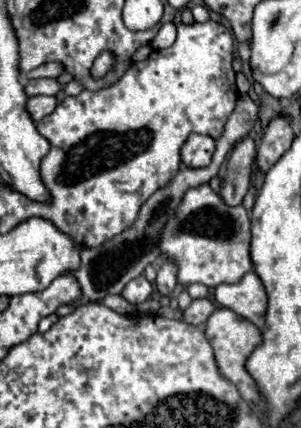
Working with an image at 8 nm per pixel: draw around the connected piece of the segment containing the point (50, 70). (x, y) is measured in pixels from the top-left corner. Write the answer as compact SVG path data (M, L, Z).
M46 63L34 71L28 71L28 79L42 79L42 77L58 77L62 73L62 65L56 63Z

